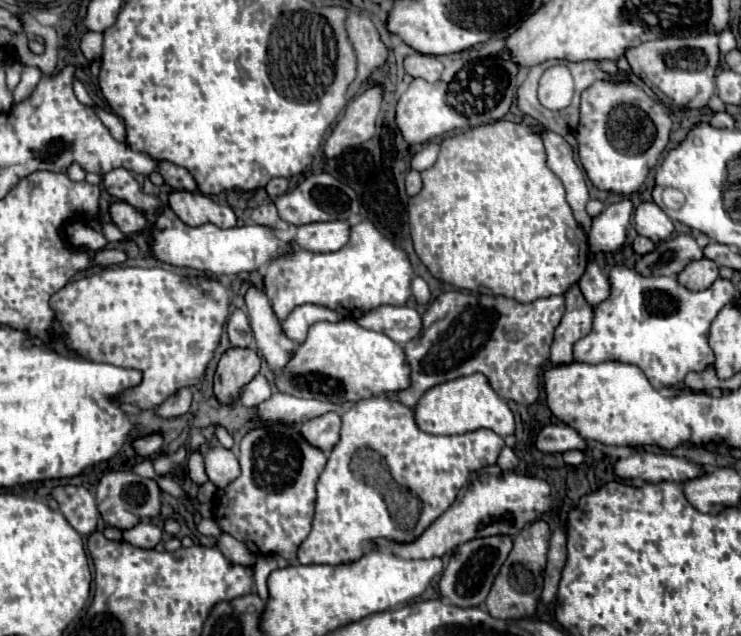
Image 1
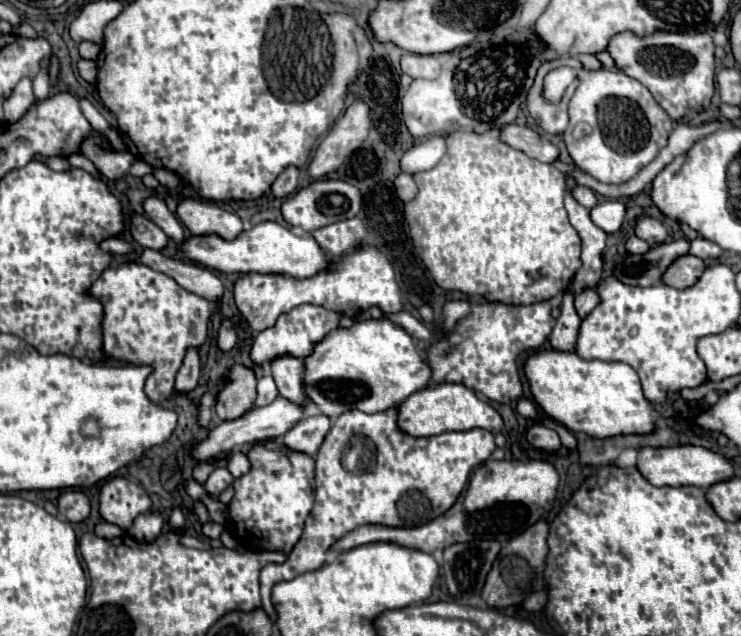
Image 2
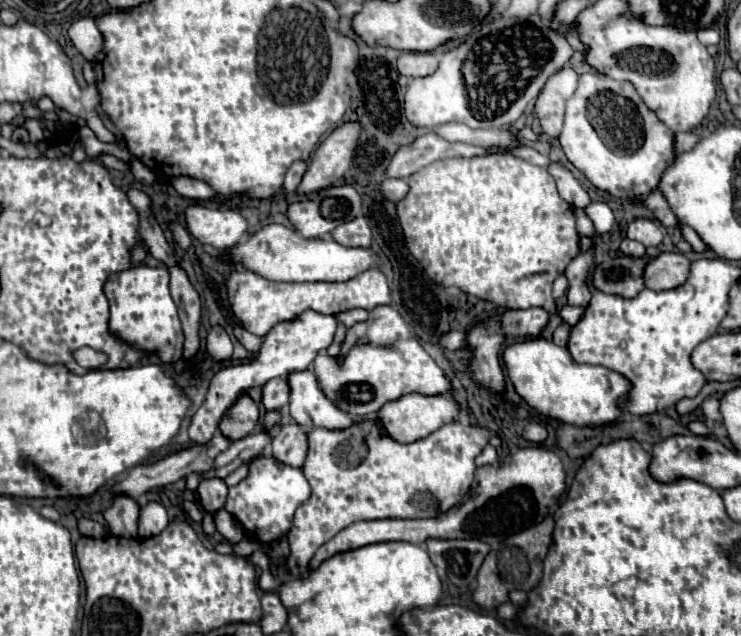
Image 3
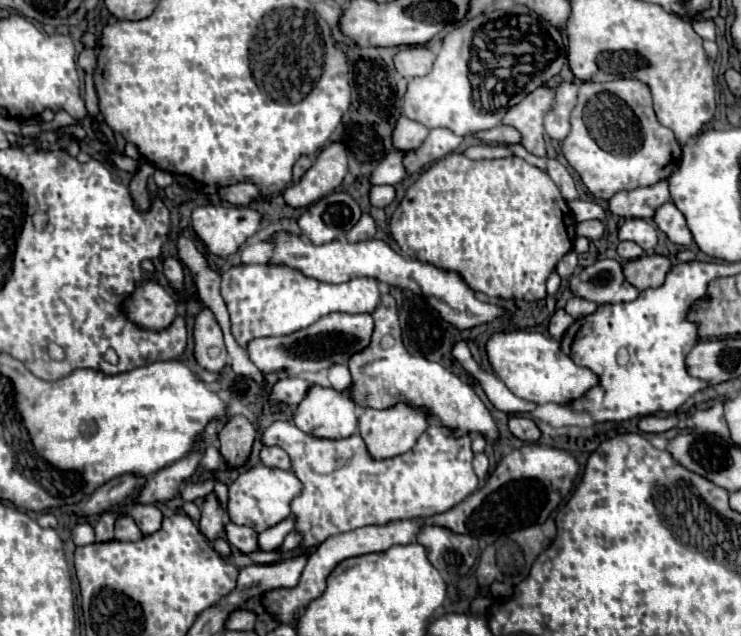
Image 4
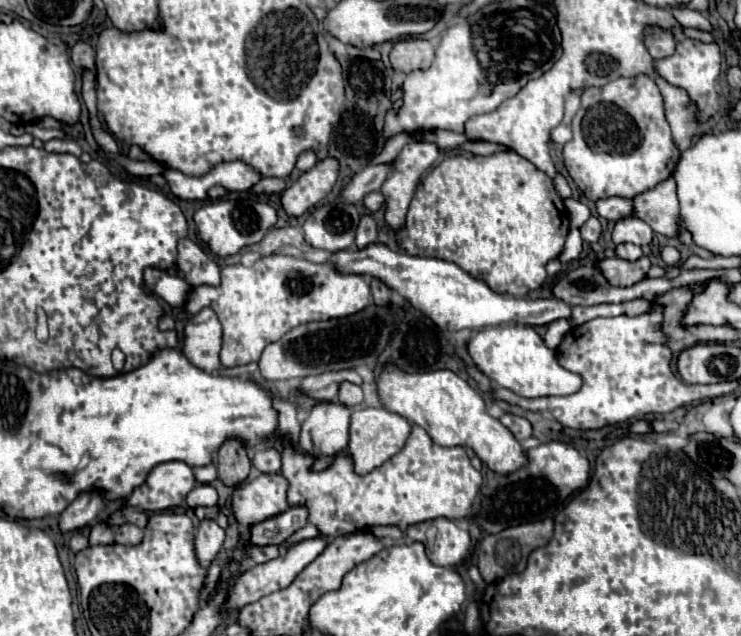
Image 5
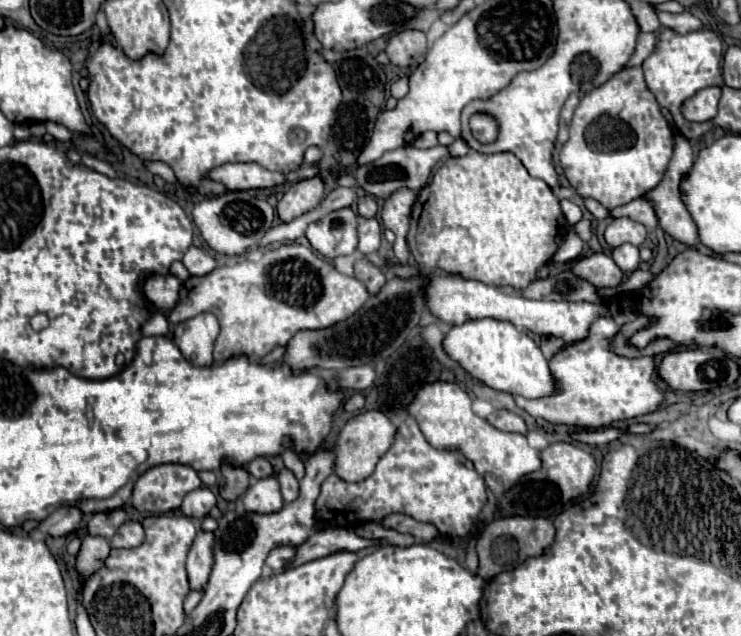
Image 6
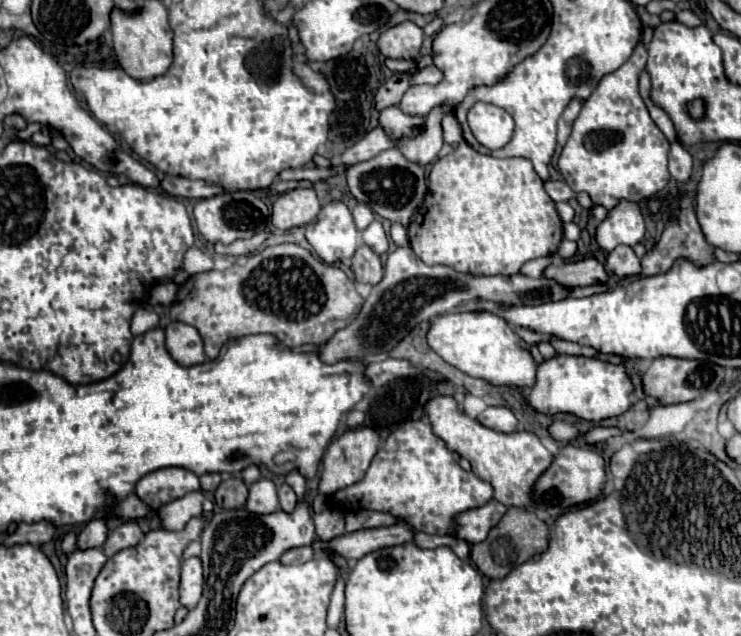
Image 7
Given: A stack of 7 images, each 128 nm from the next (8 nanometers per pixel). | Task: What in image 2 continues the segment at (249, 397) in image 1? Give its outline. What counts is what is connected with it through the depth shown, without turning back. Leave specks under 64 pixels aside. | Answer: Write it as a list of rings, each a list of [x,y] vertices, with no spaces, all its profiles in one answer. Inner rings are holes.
[[[270,374],[262,376],[258,380],[258,398],[256,398],[256,406],[266,406],[266,404],[272,404],[272,400],[276,400],[278,396],[278,388],[276,388],[276,382],[272,380]]]

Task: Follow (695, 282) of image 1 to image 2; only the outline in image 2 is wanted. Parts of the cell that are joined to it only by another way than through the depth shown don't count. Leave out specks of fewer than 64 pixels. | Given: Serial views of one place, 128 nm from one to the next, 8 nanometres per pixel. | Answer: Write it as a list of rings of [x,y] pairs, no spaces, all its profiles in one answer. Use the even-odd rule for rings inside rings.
[[[684,254],[684,256],[678,256],[664,272],[662,276],[662,282],[666,286],[672,286],[672,288],[688,288],[692,286],[700,274],[704,272],[704,262],[696,256],[690,256],[690,254]]]

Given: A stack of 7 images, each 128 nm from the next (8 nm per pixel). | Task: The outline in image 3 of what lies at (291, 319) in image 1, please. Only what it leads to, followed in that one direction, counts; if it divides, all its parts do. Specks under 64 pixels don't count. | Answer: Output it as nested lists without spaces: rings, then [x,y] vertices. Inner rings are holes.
[[[306,310],[294,322],[284,322],[284,324],[274,326],[264,336],[264,344],[262,344],[258,356],[250,364],[224,368],[212,378],[206,402],[192,416],[192,422],[190,422],[190,428],[188,428],[190,442],[192,444],[206,444],[208,440],[212,440],[212,436],[218,432],[218,424],[224,418],[224,414],[228,412],[228,408],[232,408],[232,404],[236,404],[236,400],[244,392],[248,392],[250,388],[264,386],[268,380],[278,378],[278,376],[288,376],[292,372],[308,370],[308,366],[316,358],[316,354],[320,350],[326,350],[332,344],[334,332],[336,332],[336,324],[338,322],[336,322],[334,316],[322,316],[318,312]]]

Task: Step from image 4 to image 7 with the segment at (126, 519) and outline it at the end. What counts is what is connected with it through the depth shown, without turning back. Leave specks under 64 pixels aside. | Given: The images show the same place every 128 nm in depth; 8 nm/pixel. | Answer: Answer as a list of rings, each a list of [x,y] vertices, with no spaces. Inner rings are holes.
[[[124,522],[114,532],[110,532],[110,536],[104,542],[102,550],[110,558],[110,556],[114,556],[120,550],[126,550],[126,548],[136,546],[142,538],[144,538],[144,532],[140,530],[140,526],[136,522]]]

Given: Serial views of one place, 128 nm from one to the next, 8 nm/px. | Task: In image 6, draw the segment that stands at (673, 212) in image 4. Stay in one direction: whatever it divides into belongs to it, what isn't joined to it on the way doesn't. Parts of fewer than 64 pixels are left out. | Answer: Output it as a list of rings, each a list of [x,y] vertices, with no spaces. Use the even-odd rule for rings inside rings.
[[[636,198],[636,200],[628,202],[626,206],[612,208],[612,210],[610,210],[610,218],[620,218],[620,216],[628,216],[628,218],[644,224],[648,230],[652,230],[652,228],[658,226],[654,208],[646,202],[646,198]]]

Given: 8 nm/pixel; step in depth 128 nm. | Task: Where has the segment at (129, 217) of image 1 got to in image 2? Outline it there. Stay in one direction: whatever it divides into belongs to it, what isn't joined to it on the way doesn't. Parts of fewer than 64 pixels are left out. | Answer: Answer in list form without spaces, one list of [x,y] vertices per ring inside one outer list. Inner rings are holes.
[[[132,214],[130,234],[140,246],[150,248],[150,250],[164,250],[168,244],[168,236],[152,220],[140,214]]]

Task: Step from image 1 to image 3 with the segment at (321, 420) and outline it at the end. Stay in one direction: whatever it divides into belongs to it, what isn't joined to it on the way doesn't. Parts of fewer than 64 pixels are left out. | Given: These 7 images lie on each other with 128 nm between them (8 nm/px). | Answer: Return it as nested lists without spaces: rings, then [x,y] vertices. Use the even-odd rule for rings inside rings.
[[[298,424],[282,426],[280,434],[272,438],[272,458],[292,468],[302,468],[306,458],[306,432]]]

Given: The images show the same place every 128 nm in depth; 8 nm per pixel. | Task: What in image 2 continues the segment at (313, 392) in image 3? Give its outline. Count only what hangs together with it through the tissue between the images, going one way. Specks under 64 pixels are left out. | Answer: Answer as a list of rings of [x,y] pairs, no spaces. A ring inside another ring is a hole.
[[[292,356],[278,358],[270,364],[272,378],[276,380],[280,396],[292,400],[292,404],[306,406],[310,400],[304,396],[304,362]]]

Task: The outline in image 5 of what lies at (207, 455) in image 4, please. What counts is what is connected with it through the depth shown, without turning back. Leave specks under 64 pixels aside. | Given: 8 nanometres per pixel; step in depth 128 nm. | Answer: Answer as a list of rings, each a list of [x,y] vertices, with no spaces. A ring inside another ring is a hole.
[[[208,464],[208,466],[202,466],[202,468],[194,468],[194,474],[196,474],[198,482],[210,484],[212,480],[216,480],[216,466]]]

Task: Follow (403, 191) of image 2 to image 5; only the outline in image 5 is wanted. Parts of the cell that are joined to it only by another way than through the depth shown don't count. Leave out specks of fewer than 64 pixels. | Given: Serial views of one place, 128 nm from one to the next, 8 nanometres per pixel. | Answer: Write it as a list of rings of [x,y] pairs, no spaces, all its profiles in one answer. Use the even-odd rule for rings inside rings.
[[[370,192],[368,196],[364,196],[364,206],[370,210],[370,212],[376,212],[380,210],[384,204],[384,198],[380,192]]]

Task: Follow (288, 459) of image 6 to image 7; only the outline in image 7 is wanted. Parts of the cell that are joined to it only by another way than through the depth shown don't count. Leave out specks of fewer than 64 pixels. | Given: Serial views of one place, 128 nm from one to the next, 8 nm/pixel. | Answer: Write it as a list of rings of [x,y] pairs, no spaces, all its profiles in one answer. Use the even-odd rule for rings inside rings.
[[[294,470],[294,472],[290,472],[290,474],[286,476],[286,482],[294,488],[298,502],[302,502],[304,496],[306,496],[306,480],[304,480],[304,478]]]

